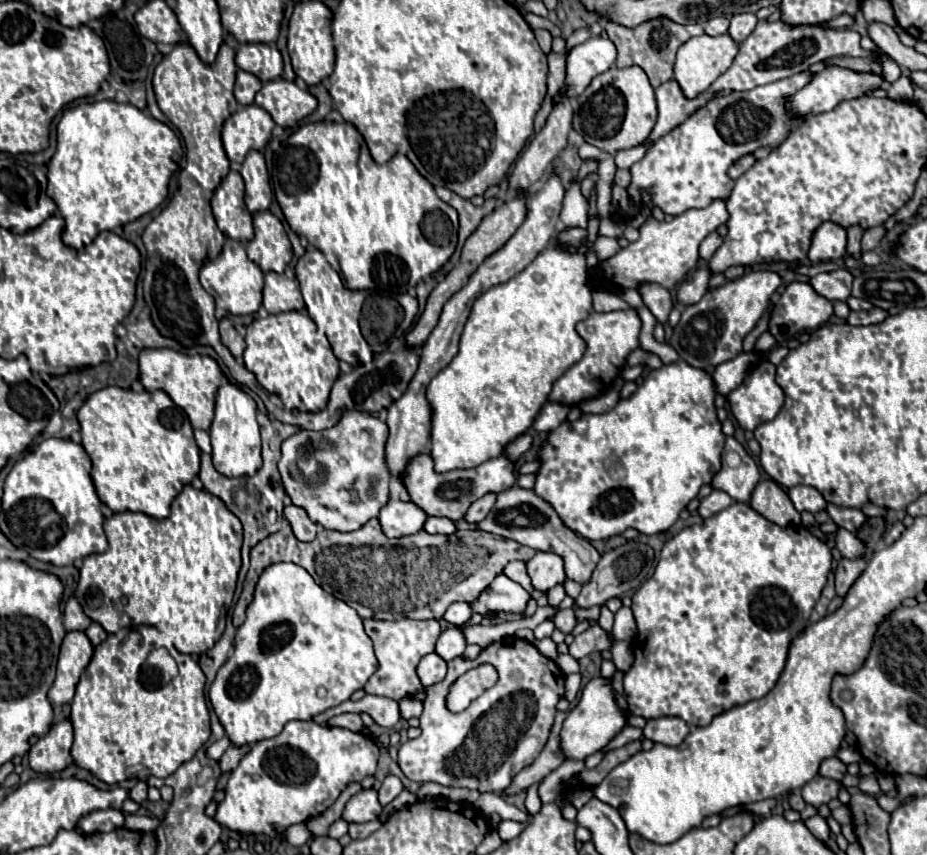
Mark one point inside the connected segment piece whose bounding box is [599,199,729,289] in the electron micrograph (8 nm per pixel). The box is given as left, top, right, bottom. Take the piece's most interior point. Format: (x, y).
(665, 252)

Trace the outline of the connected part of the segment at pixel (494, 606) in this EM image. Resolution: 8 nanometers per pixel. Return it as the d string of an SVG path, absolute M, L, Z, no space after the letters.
M499 573L487 589L483 589L477 599L473 599L469 605L473 613L487 615L493 611L505 611L505 613L525 613L529 593L515 581L511 581L505 573Z

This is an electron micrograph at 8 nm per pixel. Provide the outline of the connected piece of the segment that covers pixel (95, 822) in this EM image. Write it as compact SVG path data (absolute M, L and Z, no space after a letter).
M117 809L93 811L79 821L79 829L83 833L101 833L101 831L115 831L123 827L123 813Z

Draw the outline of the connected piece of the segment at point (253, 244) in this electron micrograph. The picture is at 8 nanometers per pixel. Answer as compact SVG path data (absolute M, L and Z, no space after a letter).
M265 211L253 213L253 227L255 237L247 243L249 259L255 261L263 273L283 273L293 257L283 223L271 211Z

